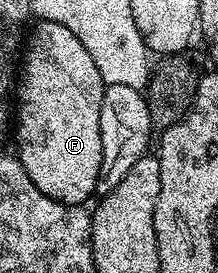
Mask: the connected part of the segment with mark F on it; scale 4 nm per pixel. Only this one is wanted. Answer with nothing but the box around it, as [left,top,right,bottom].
[16,21,104,206]

